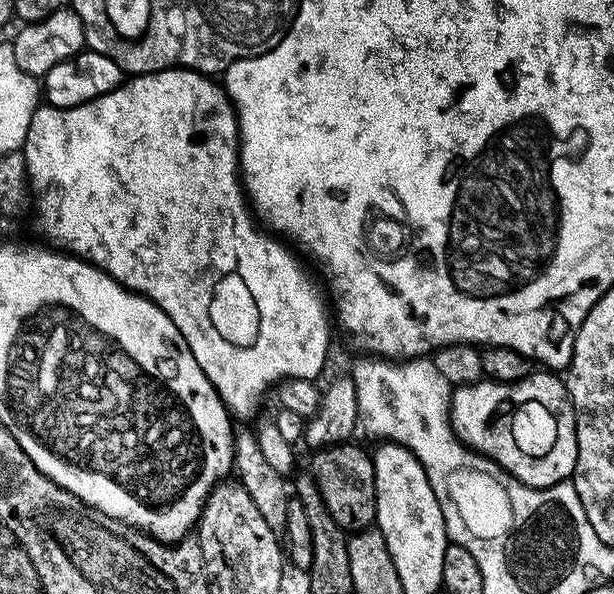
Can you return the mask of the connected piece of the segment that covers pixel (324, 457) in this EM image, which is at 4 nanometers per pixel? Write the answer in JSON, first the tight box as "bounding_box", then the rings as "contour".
{"bounding_box":[311,443,377,530],"contour":[[[353,443],[331,444],[328,448],[316,449],[312,453],[311,471],[319,486],[319,494],[323,494],[323,502],[327,510],[331,510],[331,518],[335,518],[338,526],[346,530],[364,530],[377,519],[375,470],[372,455]]]}

